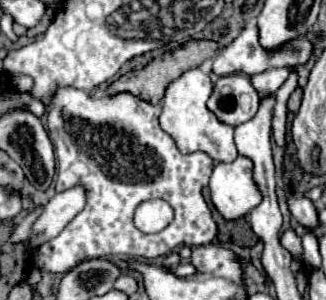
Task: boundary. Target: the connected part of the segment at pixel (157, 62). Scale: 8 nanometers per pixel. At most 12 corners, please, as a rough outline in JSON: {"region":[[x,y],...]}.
{"region":[[191,40],[129,72],[107,94],[161,104],[179,74],[213,58],[217,44]]}

